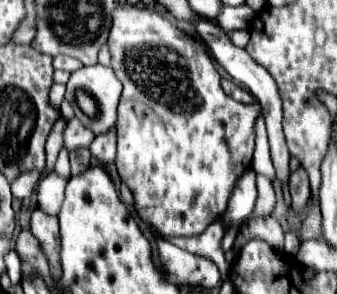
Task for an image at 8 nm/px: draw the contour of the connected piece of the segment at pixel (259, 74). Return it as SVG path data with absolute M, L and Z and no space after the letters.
M197 22L195 30L197 30L199 38L203 38L207 42L207 46L211 48L215 60L223 66L223 70L235 82L243 84L249 92L253 92L255 100L261 104L263 114L265 114L265 124L267 124L267 134L269 134L269 144L271 144L271 158L273 158L273 166L277 170L277 178L281 182L287 182L289 180L289 150L285 146L285 136L283 136L283 128L281 128L281 98L279 98L275 80L269 76L269 72L263 66L259 66L257 62L253 62L251 56L243 48L233 46L233 42L225 34L221 34L219 30L215 30L209 22Z

